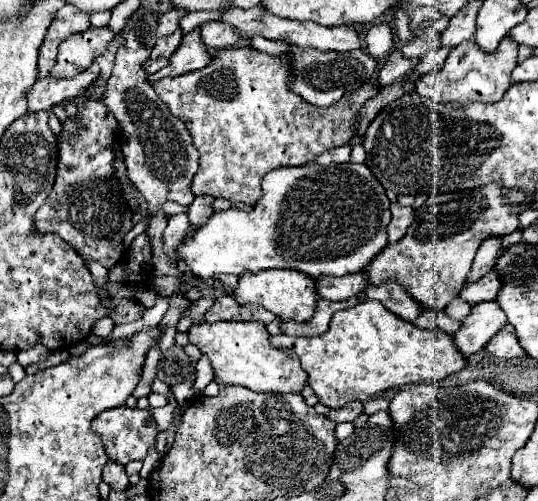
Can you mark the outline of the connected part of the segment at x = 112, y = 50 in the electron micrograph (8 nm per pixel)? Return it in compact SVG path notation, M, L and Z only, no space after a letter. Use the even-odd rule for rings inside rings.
M116 36L116 40L112 40L112 44L108 46L108 52L104 52L104 56L98 56L96 58L96 62L100 64L100 80L96 82L98 86L100 84L104 84L106 82L106 78L108 78L108 74L112 72L112 66L114 66L114 56L116 56L116 48L120 46L120 36Z

